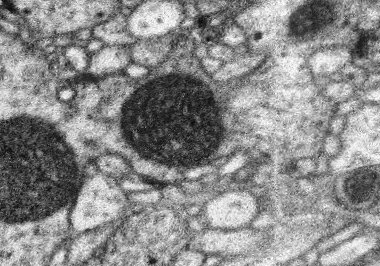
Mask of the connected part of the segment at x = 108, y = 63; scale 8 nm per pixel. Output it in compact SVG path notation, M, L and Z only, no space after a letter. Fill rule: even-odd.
M129 44L104 45L98 52L90 55L90 62L85 73L92 77L105 77L108 74L124 72L132 62Z

